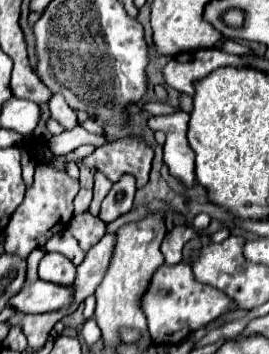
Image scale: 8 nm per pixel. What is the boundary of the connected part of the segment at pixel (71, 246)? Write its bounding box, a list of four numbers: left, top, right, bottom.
[46,231,86,265]

